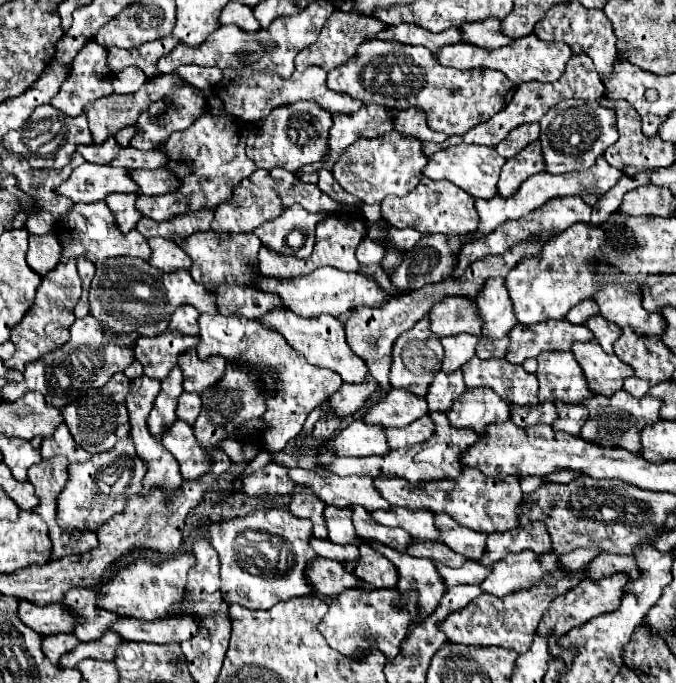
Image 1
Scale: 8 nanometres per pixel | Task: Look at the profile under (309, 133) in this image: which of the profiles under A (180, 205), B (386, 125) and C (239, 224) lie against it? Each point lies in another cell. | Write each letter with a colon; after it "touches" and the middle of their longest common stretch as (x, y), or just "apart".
A: touches (246, 151)
B: touches (327, 143)
C: touches (276, 167)

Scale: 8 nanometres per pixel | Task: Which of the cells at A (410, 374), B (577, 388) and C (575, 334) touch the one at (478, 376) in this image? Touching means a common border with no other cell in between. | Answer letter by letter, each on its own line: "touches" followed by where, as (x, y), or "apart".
A: apart
B: touches (538, 387)
C: touches (512, 362)

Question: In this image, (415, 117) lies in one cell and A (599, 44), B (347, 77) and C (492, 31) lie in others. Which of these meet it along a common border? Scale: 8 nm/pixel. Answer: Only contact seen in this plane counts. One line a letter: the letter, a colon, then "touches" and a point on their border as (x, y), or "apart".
A: apart
B: touches (424, 119)
C: apart

